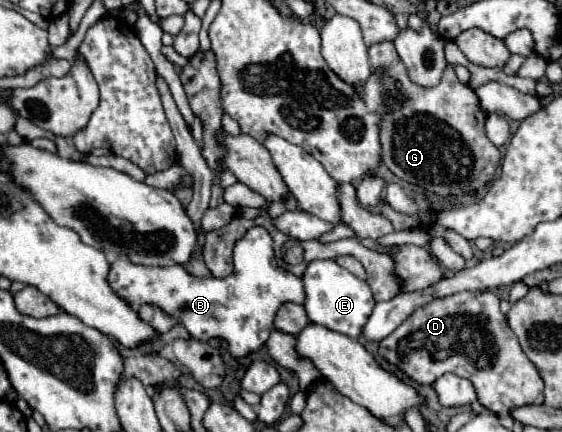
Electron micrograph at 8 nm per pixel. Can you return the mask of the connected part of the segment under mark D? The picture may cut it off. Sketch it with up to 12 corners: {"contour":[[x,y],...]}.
{"contour":[[491,290],[417,308],[379,354],[421,386],[471,380],[497,416],[543,380]]}

